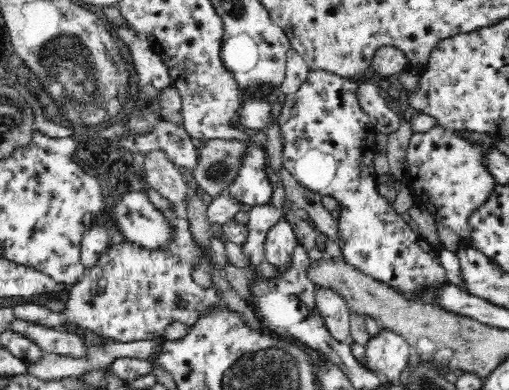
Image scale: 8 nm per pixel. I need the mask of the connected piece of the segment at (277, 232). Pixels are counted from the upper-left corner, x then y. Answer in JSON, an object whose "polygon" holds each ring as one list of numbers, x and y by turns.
{"polygon":[[282,218,276,226,273,226,265,240,264,261,278,268,278,272,284,273,288,270,294,247,297,245,296,235,292,231,292,226]]}

